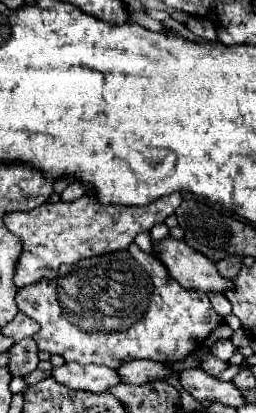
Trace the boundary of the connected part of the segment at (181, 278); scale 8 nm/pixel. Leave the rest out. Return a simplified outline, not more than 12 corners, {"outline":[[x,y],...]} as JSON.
{"outline":[[167,236],[153,252],[183,288],[225,292],[231,280],[185,240]]}

